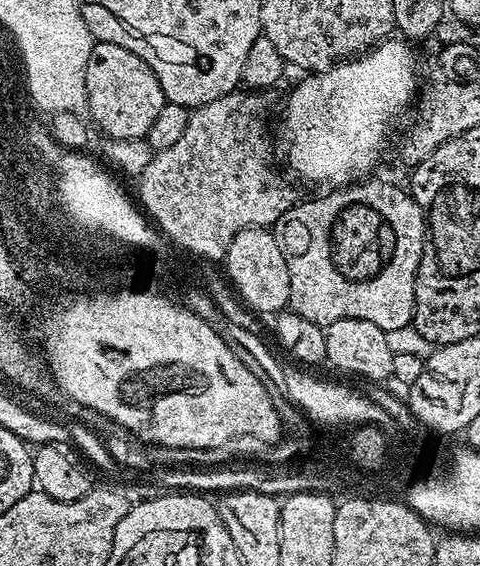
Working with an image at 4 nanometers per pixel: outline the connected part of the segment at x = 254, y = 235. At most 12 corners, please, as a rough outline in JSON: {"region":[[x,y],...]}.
{"region":[[274,230],[229,245],[226,278],[260,316],[290,304],[289,265]]}

